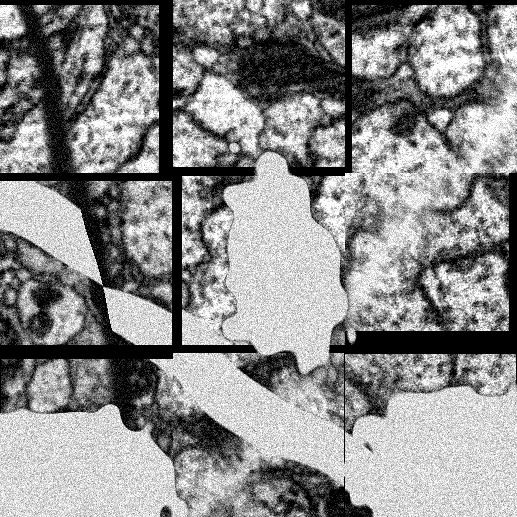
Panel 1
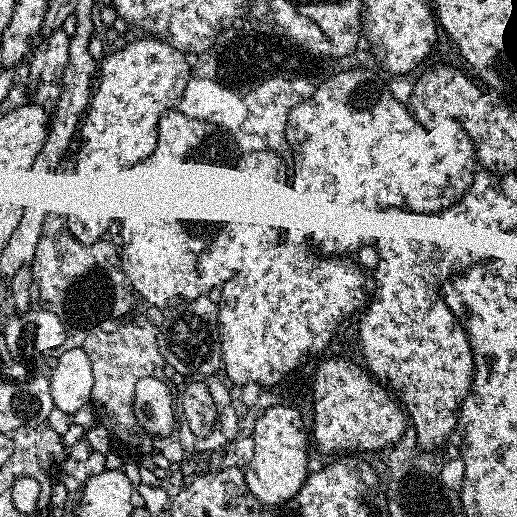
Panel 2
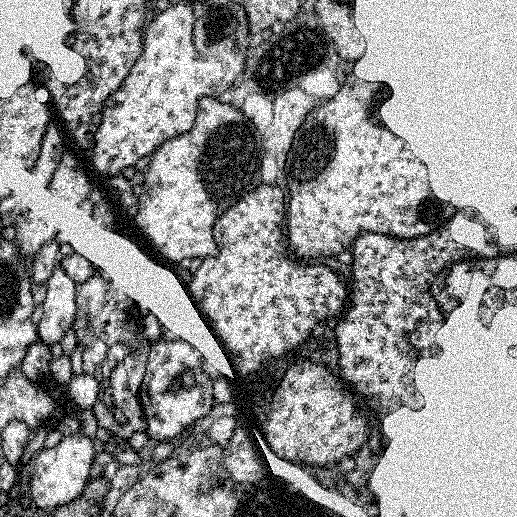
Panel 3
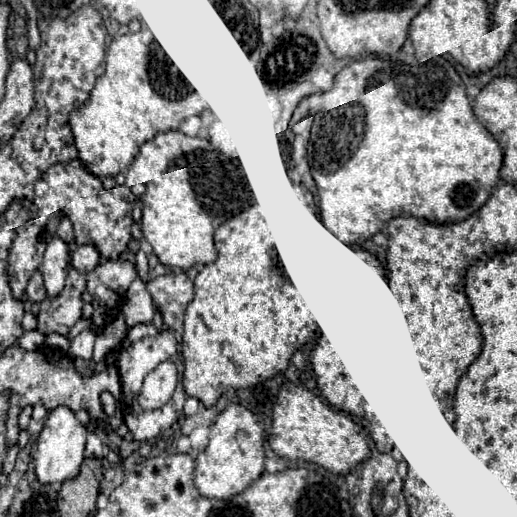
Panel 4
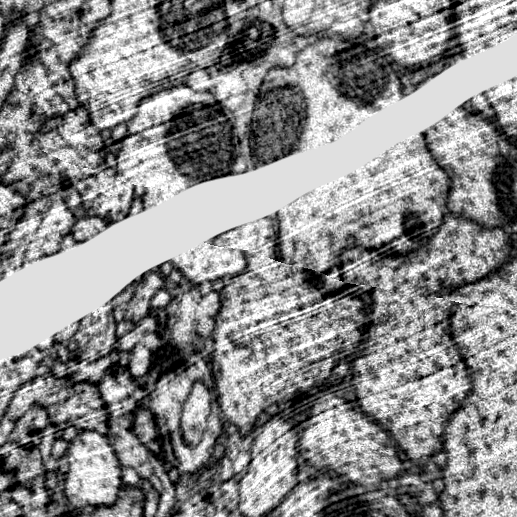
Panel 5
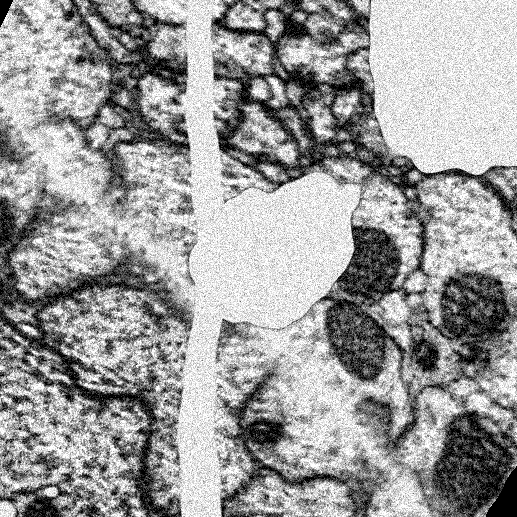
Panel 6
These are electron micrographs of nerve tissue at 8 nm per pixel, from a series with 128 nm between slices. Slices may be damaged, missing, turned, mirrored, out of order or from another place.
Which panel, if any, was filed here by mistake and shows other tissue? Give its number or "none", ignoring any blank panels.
none

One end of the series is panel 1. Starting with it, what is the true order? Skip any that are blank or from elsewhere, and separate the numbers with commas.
1, 2, 3, 4, 5, 6

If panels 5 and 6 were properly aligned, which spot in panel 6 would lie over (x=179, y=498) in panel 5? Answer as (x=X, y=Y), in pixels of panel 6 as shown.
(x=116, y=65)

